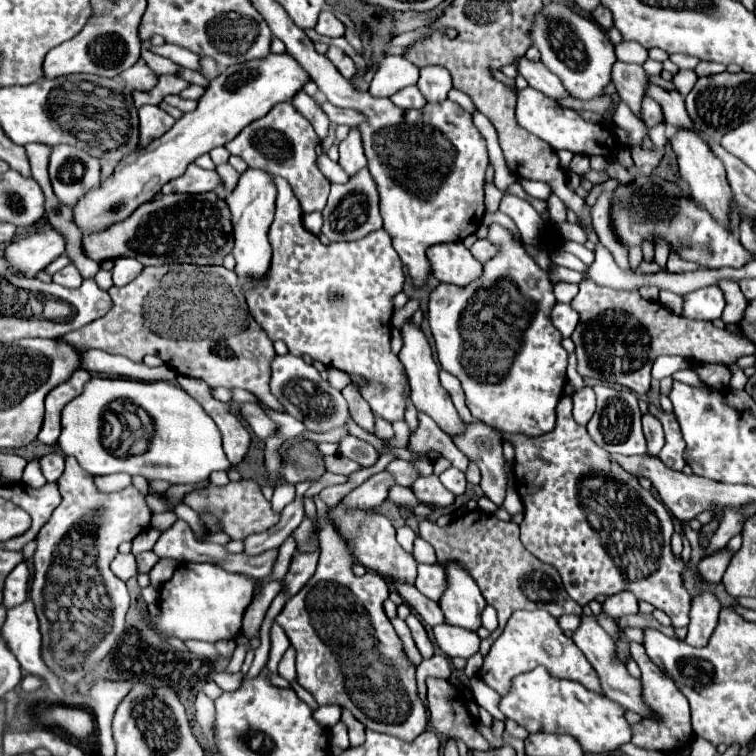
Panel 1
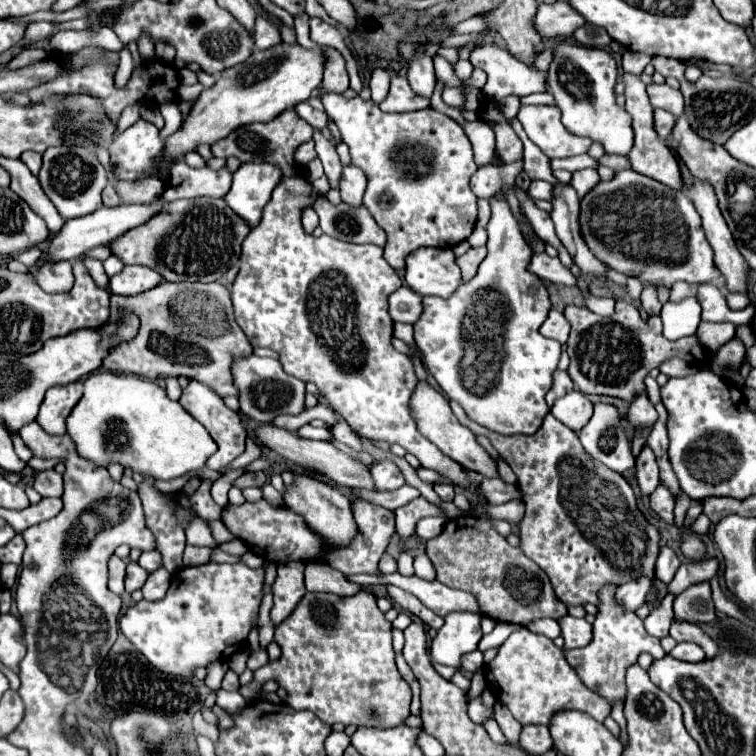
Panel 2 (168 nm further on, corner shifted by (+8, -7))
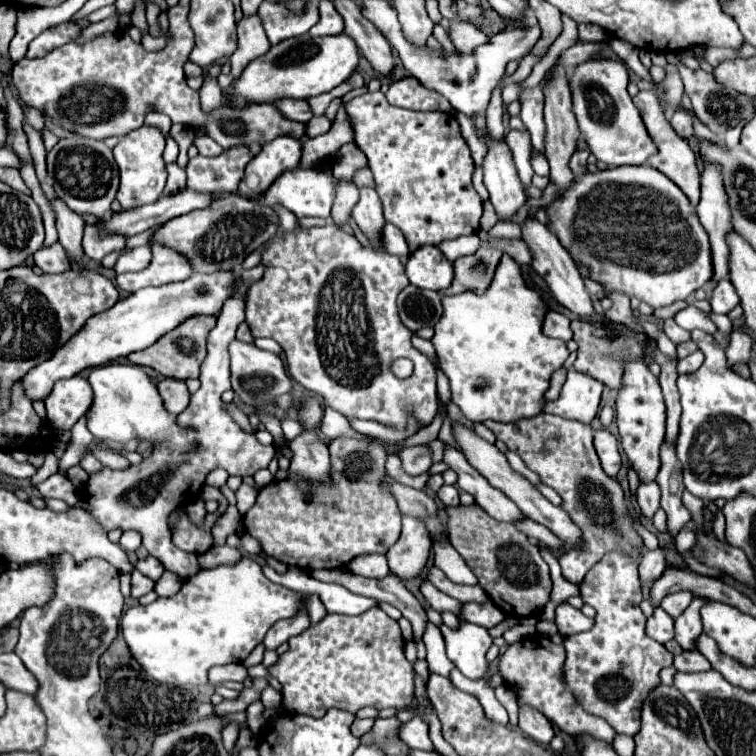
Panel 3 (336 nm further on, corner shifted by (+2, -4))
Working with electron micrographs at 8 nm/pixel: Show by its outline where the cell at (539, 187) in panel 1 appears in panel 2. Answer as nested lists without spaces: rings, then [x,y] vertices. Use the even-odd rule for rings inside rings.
[[[533,180],[531,186],[529,186],[529,196],[533,200],[553,200],[553,186],[549,182],[543,182],[543,180]]]

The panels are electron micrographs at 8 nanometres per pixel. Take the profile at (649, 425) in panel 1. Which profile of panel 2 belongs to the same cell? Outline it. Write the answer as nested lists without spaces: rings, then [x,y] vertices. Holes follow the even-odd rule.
[[[645,446],[637,456],[637,484],[641,486],[641,494],[649,496],[653,488],[659,484],[659,468],[655,454],[649,446]]]

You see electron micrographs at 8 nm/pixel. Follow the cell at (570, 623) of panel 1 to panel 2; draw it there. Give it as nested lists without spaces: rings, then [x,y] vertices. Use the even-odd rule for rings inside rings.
[[[553,618],[535,620],[533,624],[527,624],[527,628],[533,630],[533,632],[537,632],[537,634],[543,634],[543,636],[547,636],[547,638],[551,638],[551,640],[557,638],[557,636],[561,636],[561,628],[559,628],[557,620],[553,620]]]

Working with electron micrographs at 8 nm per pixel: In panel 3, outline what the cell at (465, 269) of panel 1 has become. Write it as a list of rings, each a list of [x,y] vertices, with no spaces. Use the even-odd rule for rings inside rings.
[[[423,245],[409,255],[405,265],[409,281],[419,289],[441,291],[453,281],[453,265],[439,253],[435,245]]]

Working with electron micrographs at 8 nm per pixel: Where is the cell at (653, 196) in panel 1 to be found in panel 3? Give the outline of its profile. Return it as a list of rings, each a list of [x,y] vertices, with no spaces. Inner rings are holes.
[[[649,165],[611,167],[575,175],[567,193],[549,205],[547,219],[547,229],[559,239],[575,265],[587,265],[591,281],[605,285],[609,295],[623,293],[629,299],[637,297],[653,309],[659,309],[679,299],[687,299],[711,279],[713,265],[709,237],[699,223],[695,207],[669,177]]]

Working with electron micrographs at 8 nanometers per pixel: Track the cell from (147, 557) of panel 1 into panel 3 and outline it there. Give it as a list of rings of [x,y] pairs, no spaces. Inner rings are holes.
[[[133,571],[131,575],[131,597],[139,599],[143,595],[147,595],[149,591],[153,591],[155,583],[149,577],[143,577],[139,571]]]

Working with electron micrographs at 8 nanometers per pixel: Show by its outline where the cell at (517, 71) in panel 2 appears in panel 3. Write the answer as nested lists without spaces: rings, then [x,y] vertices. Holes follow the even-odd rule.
[[[451,21],[447,27],[447,35],[451,43],[455,45],[455,49],[461,53],[471,53],[471,49],[487,41],[487,35],[479,27],[475,27],[473,23],[465,23],[465,21]]]

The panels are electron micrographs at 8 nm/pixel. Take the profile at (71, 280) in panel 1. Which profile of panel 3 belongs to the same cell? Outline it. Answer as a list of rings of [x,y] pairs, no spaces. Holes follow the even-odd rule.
[[[59,241],[49,245],[49,247],[41,247],[39,253],[33,255],[33,259],[35,259],[35,265],[43,273],[63,273],[71,267],[69,259],[67,259],[67,253],[65,253],[65,249],[61,247]]]

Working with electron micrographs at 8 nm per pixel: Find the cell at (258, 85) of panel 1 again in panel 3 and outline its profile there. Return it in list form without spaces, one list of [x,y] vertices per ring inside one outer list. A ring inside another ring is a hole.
[[[301,35],[279,45],[273,45],[263,57],[257,57],[247,65],[241,77],[233,83],[233,105],[243,107],[247,103],[273,103],[279,97],[295,97],[307,99],[313,95],[321,95],[347,81],[359,65],[359,47],[357,43],[345,35],[329,35],[329,37],[311,37]]]

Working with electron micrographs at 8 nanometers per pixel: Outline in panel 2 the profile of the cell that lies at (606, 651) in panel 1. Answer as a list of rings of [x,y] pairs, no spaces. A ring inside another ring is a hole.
[[[563,616],[559,620],[561,626],[561,636],[565,640],[565,650],[573,648],[583,648],[593,640],[593,628],[585,618],[573,618],[573,616]]]

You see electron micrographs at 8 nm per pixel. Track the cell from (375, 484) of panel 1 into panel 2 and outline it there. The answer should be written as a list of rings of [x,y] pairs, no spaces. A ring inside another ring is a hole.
[[[383,460],[383,462],[373,464],[371,478],[373,478],[377,492],[393,492],[405,484],[401,470],[391,460]]]

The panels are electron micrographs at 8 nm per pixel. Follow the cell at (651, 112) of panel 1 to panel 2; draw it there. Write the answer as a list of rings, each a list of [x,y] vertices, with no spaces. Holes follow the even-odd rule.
[[[655,110],[653,112],[653,120],[655,120],[655,132],[661,136],[661,140],[667,140],[669,138],[669,132],[675,124],[675,116],[667,110]]]

